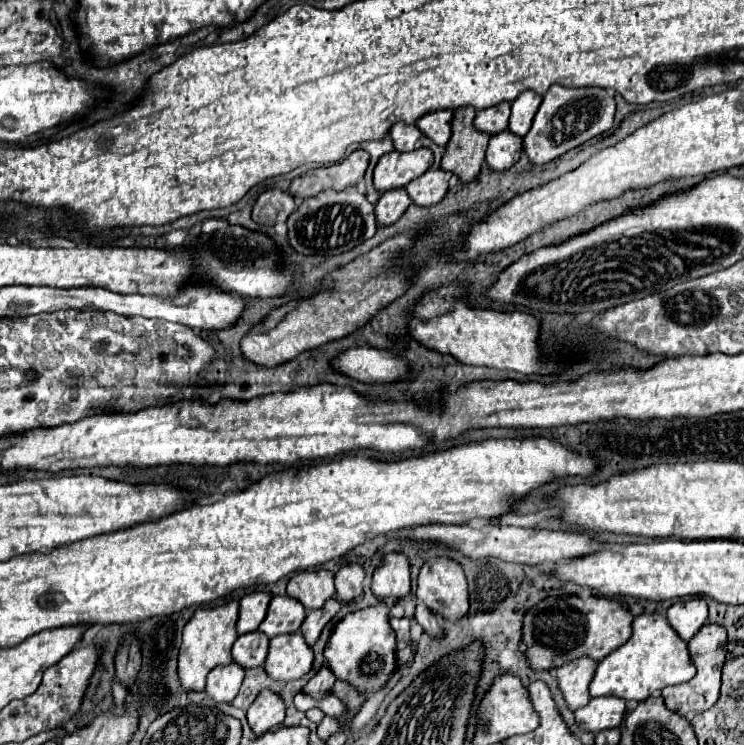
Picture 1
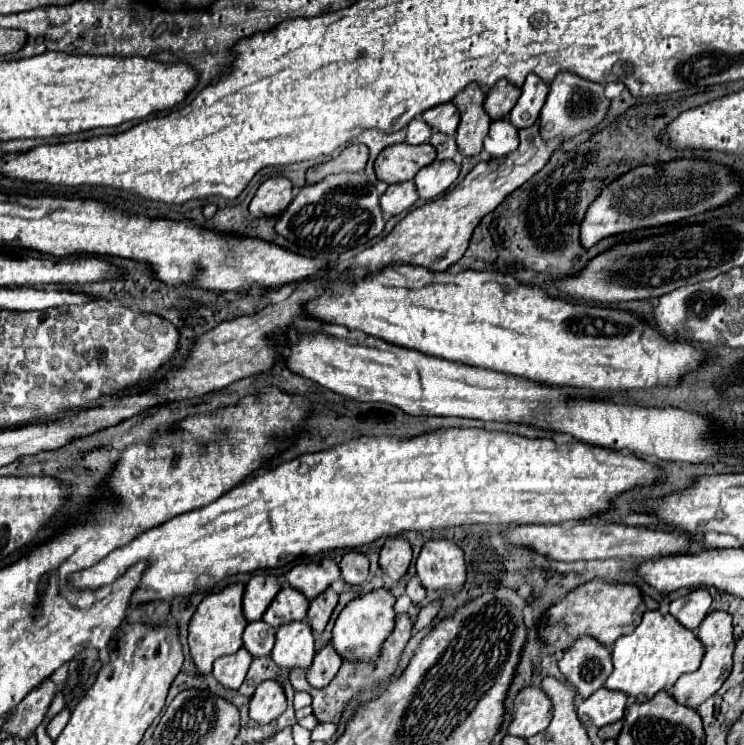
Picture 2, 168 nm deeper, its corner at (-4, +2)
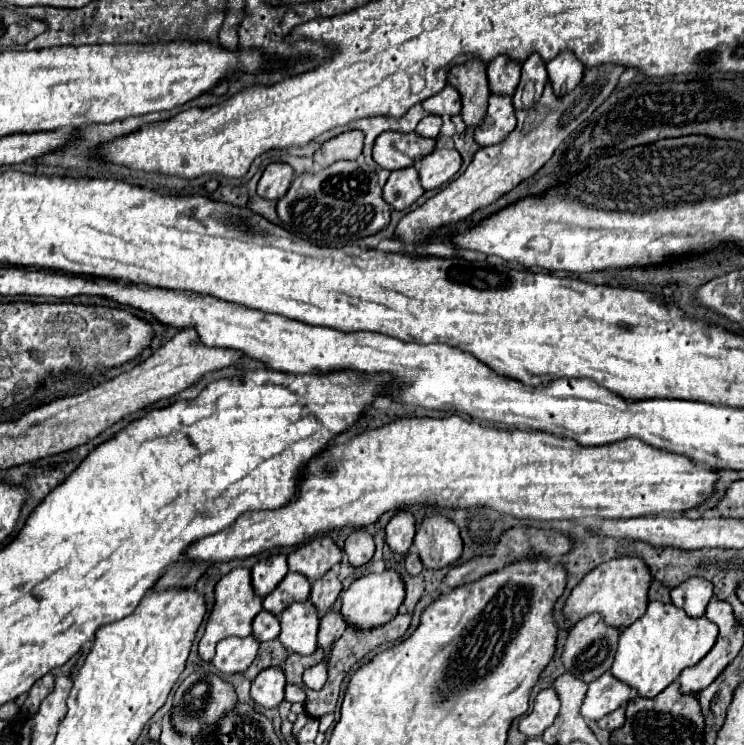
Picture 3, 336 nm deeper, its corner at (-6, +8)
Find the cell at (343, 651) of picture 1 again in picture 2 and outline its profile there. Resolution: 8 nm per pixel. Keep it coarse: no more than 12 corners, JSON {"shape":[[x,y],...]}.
{"shape":[[392,592],[348,602],[332,646],[348,662],[374,664],[394,630]]}

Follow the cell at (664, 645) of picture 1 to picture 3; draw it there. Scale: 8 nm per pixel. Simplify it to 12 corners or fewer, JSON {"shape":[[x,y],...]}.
{"shape":[[650,602],[612,674],[654,698],[714,646],[718,626]]}

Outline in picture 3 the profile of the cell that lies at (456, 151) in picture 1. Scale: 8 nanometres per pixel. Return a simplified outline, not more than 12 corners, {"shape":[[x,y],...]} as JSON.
{"shape":[[482,60],[448,70],[448,84],[462,96],[462,118],[476,128],[488,106]]}

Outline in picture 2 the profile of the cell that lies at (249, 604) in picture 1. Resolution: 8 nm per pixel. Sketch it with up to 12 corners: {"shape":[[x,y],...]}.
{"shape":[[252,576],[244,592],[246,622],[260,620],[280,582]]}

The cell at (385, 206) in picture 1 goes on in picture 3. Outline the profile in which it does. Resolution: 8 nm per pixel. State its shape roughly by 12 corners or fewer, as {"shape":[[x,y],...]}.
{"shape":[[414,166],[394,170],[382,190],[394,210],[424,194]]}

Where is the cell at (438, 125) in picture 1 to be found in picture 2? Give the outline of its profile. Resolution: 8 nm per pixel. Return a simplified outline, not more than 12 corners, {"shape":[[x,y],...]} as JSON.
{"shape":[[448,102],[422,114],[434,132],[454,136],[460,112]]}

